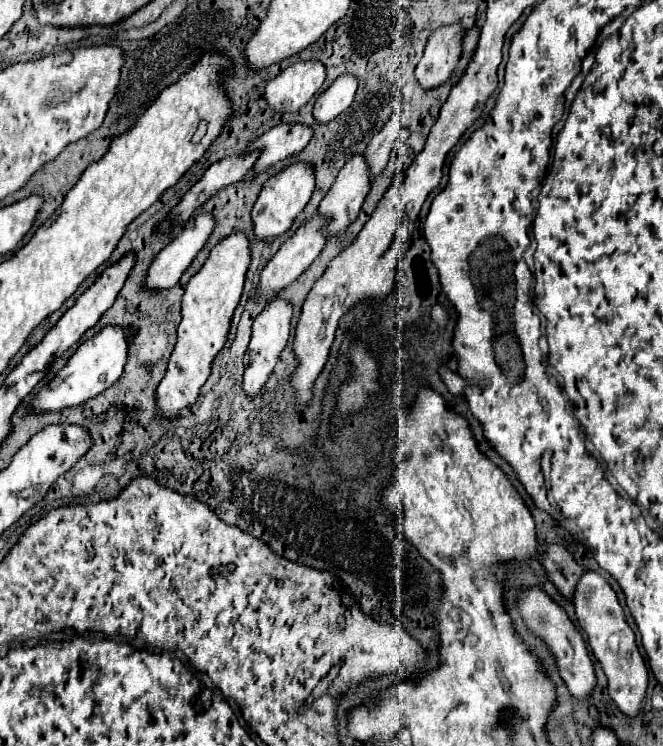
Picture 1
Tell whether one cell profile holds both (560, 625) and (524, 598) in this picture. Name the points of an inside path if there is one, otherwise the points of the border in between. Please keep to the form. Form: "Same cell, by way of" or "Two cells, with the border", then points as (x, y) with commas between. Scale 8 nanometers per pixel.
Same cell, by way of (543, 614)

